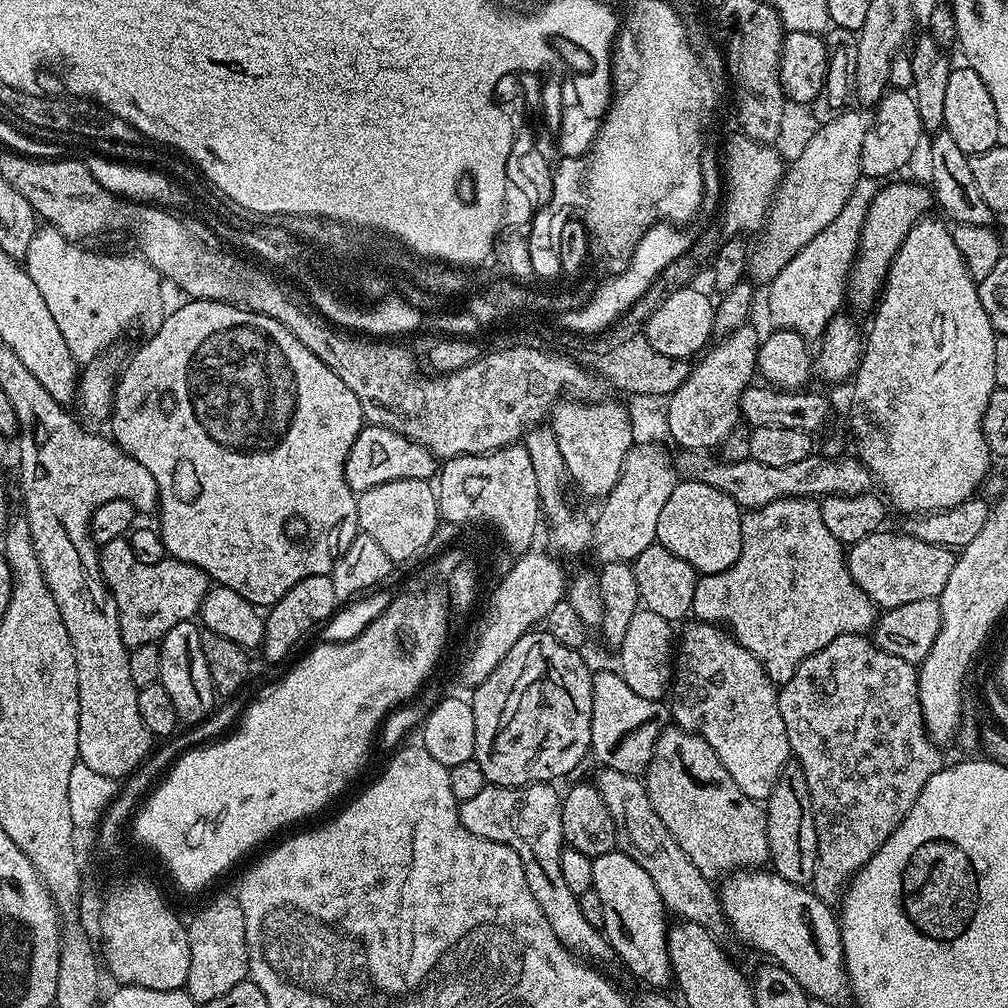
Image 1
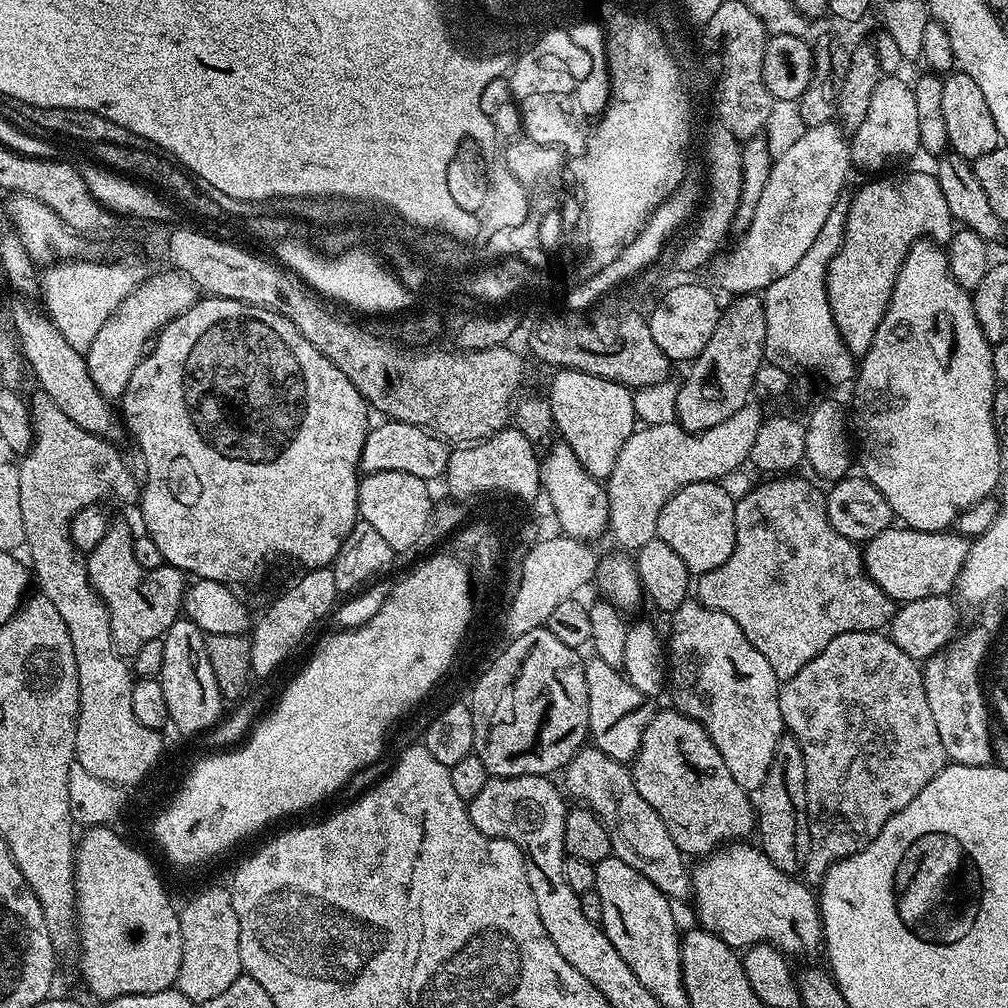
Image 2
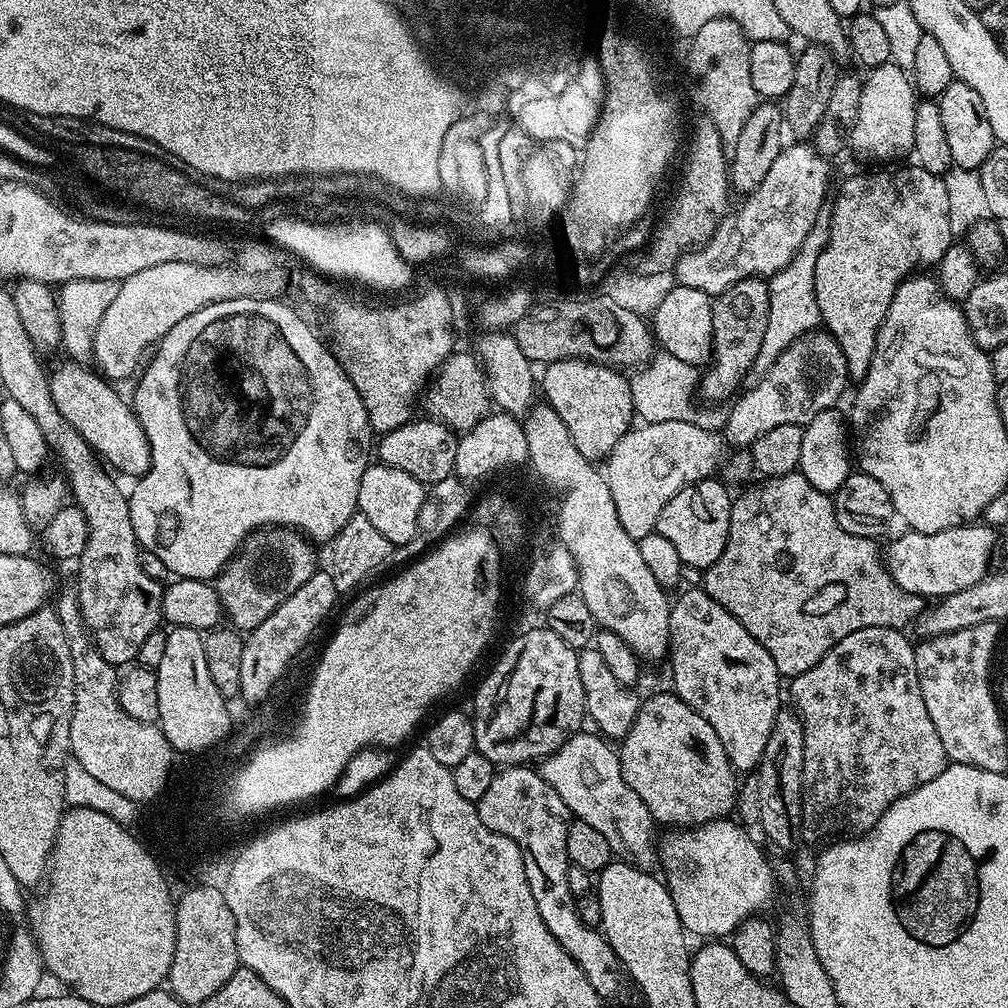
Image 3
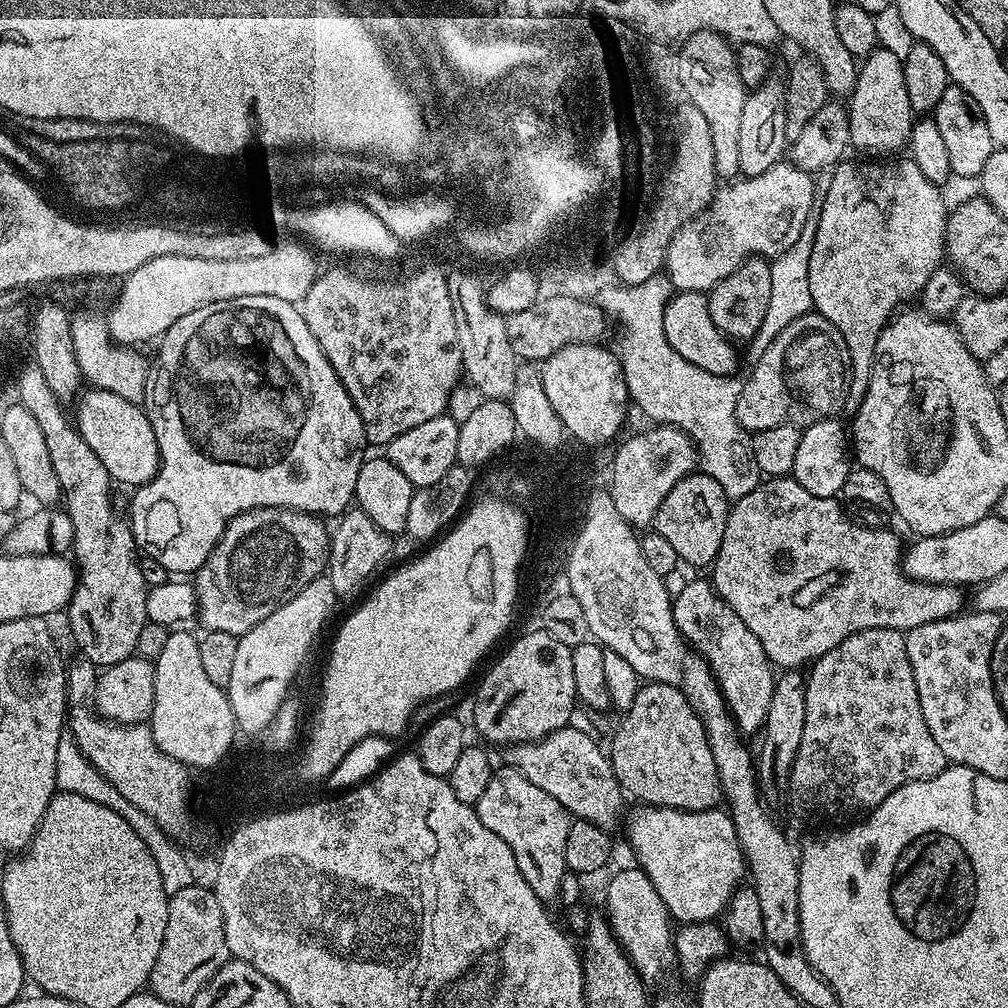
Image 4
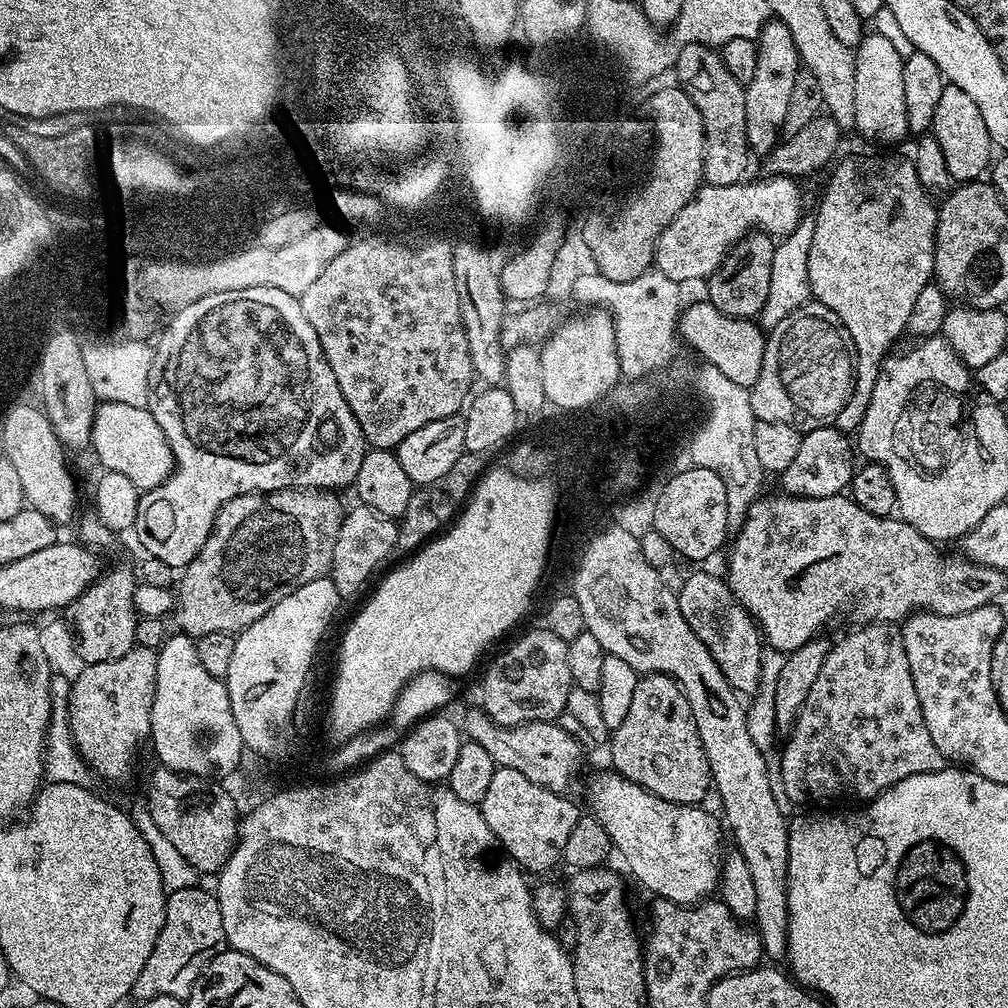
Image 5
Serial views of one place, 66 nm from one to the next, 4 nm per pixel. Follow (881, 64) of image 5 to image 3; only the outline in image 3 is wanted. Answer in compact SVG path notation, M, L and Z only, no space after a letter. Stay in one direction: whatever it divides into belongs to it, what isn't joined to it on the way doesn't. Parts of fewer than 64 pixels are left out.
M889 62L871 69L863 79L862 96L859 99L858 120L850 138L852 150L876 160L890 160L909 155L914 142L914 122L918 96L907 74Z

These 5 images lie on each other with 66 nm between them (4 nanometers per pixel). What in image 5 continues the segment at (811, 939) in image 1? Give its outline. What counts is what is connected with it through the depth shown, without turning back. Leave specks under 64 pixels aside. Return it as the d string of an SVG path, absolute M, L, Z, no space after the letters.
M607 770L601 776L596 776L592 780L592 785L588 788L588 804L590 807L591 815L596 817L598 822L602 822L602 826L606 826L606 834L610 834L612 839L613 849L618 853L622 859L628 863L628 868L632 871L632 876L641 884L644 888L649 888L653 892L652 896L662 899L669 900L672 903L683 904L683 905L699 905L703 901L707 901L709 897L717 891L720 874L722 871L722 851L720 852L720 828L722 832L722 824L719 819L716 820L707 812L707 807L697 806L694 804L675 804L674 802L666 802L666 798L658 798L654 794L650 794L642 786L638 786L634 782L625 780L619 772L615 770Z

